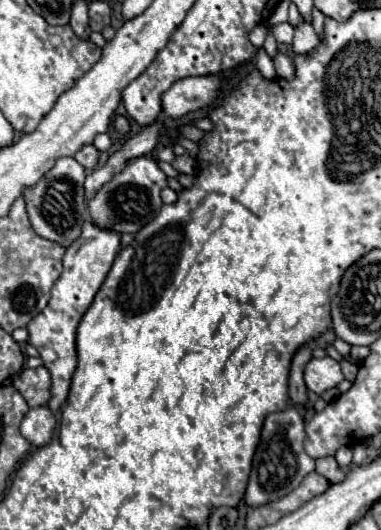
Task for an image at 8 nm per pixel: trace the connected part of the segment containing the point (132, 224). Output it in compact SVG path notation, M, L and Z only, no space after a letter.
M135 158L129 160L127 166L121 170L121 174L115 174L91 200L89 210L91 218L97 226L115 230L119 234L123 232L137 232L143 228L149 220L153 220L159 214L161 202L161 190L167 188L167 176L159 168L159 164L151 158Z

